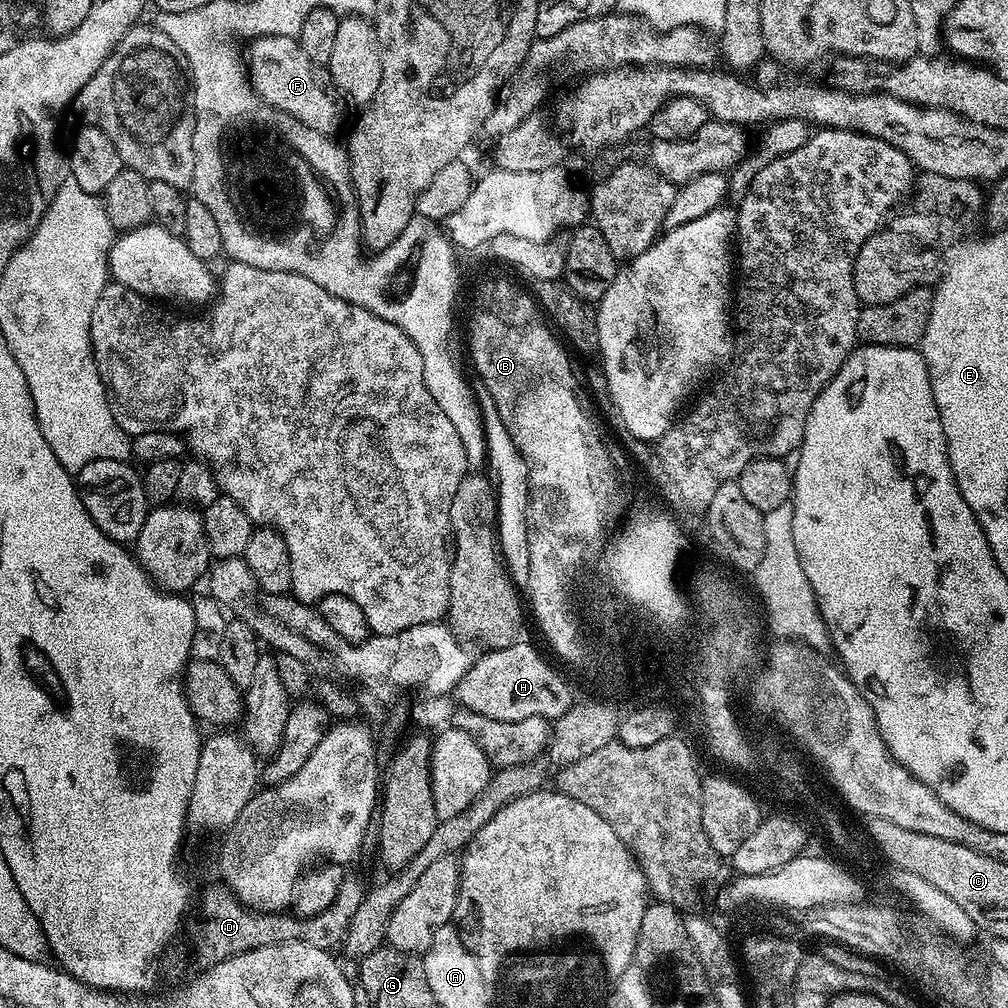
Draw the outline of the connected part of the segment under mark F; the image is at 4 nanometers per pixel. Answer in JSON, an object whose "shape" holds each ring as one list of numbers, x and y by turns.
{"shape":[[257,36,255,39,251,41,252,44,248,48,248,64,246,63,246,76,252,85,253,92,256,93,257,97,261,101,264,100,269,104,272,108,277,108,277,113,293,116,294,118,298,118,300,122,302,122,306,127,310,130,314,130,315,132,322,132,325,134,336,134,332,132,336,132,340,128,340,123,344,120,344,112,340,109,340,104,342,105,341,97,338,95,338,89,335,84,332,83,332,77,328,74,328,69,323,64,315,64,313,60,310,58,306,58,306,54,302,50,302,46,300,45,299,39,295,36]]}

